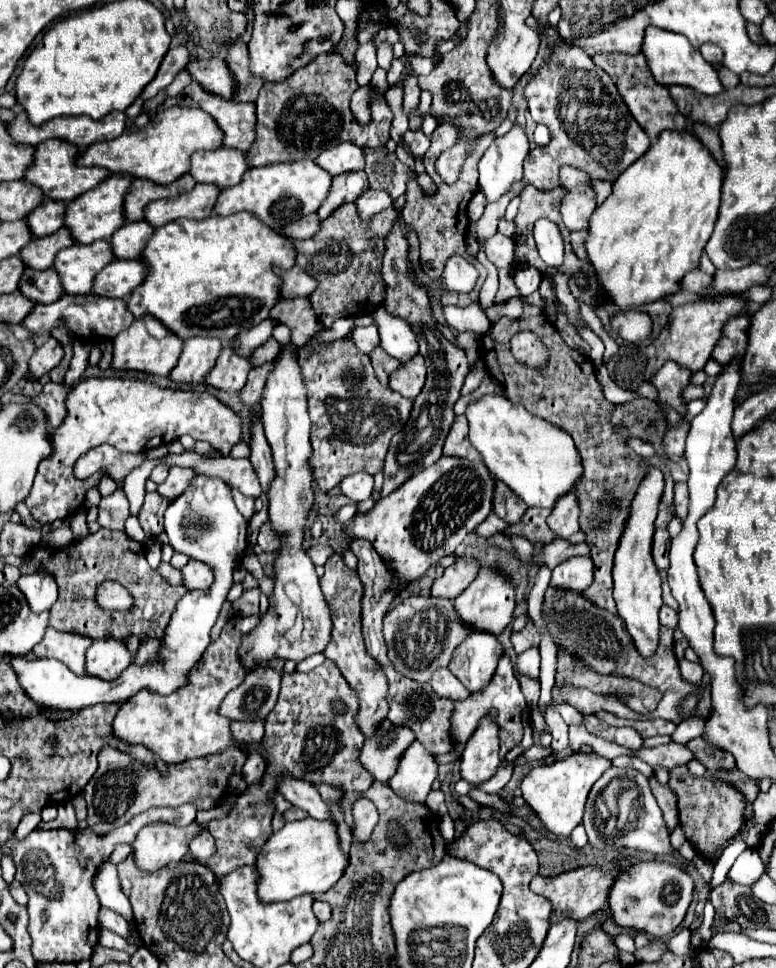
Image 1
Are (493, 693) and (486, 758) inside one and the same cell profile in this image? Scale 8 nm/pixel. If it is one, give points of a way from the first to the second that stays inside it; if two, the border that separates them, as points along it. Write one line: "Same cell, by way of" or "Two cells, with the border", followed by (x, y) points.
Two cells, with the border (462, 755), (467, 741), (478, 729), (479, 723), (484, 718), (492, 716), (493, 721), (499, 726), (499, 757), (501, 762)

